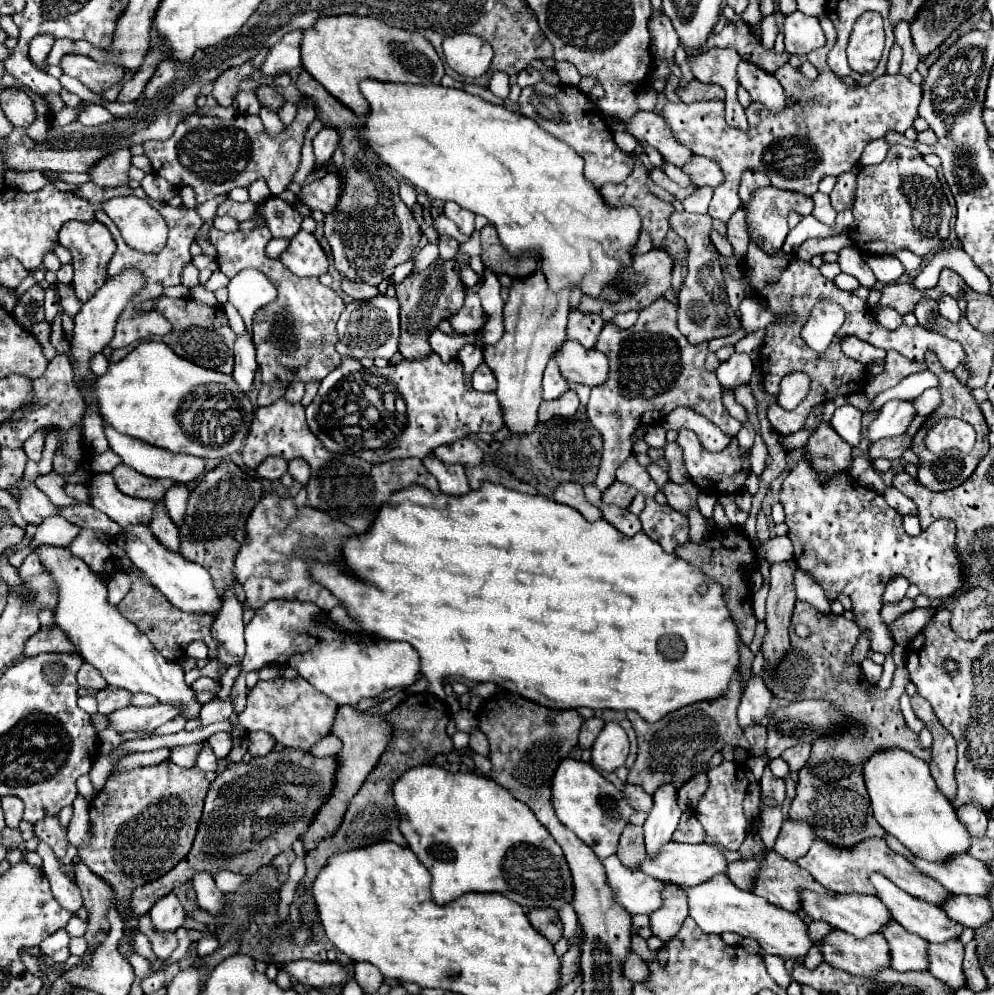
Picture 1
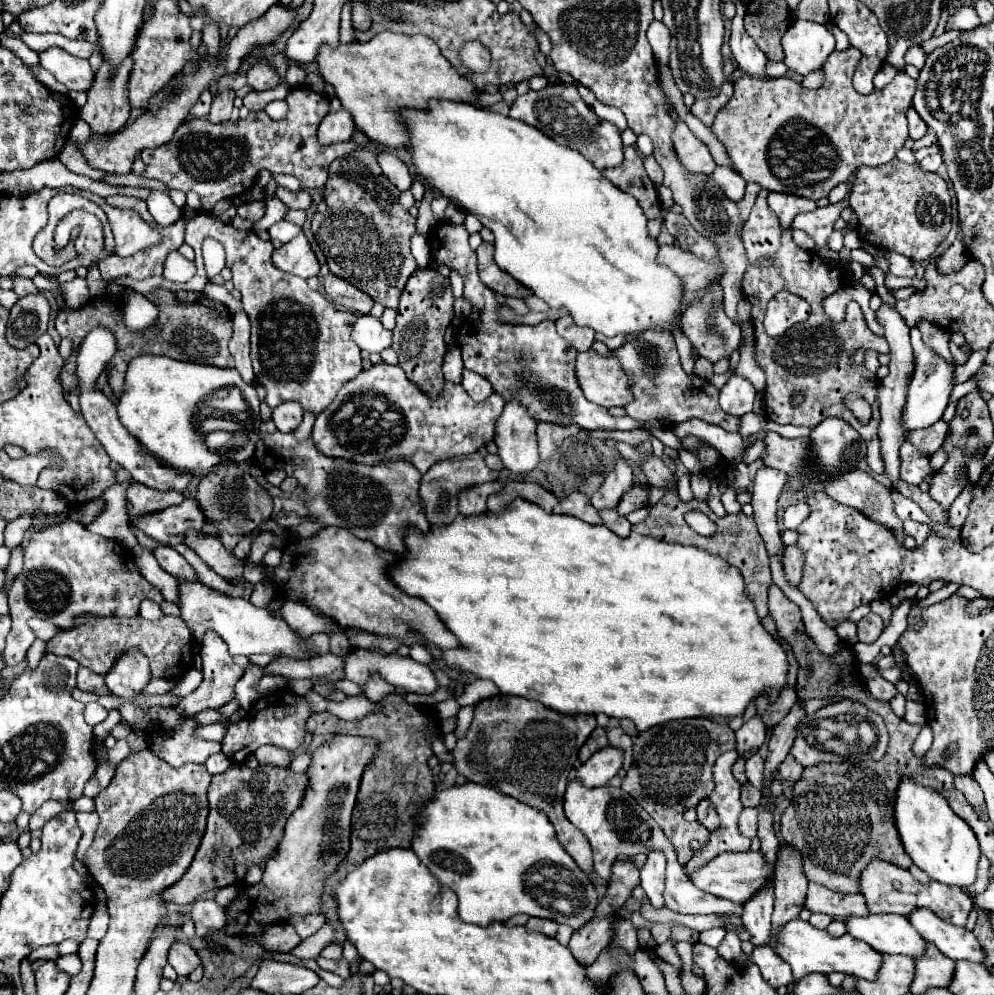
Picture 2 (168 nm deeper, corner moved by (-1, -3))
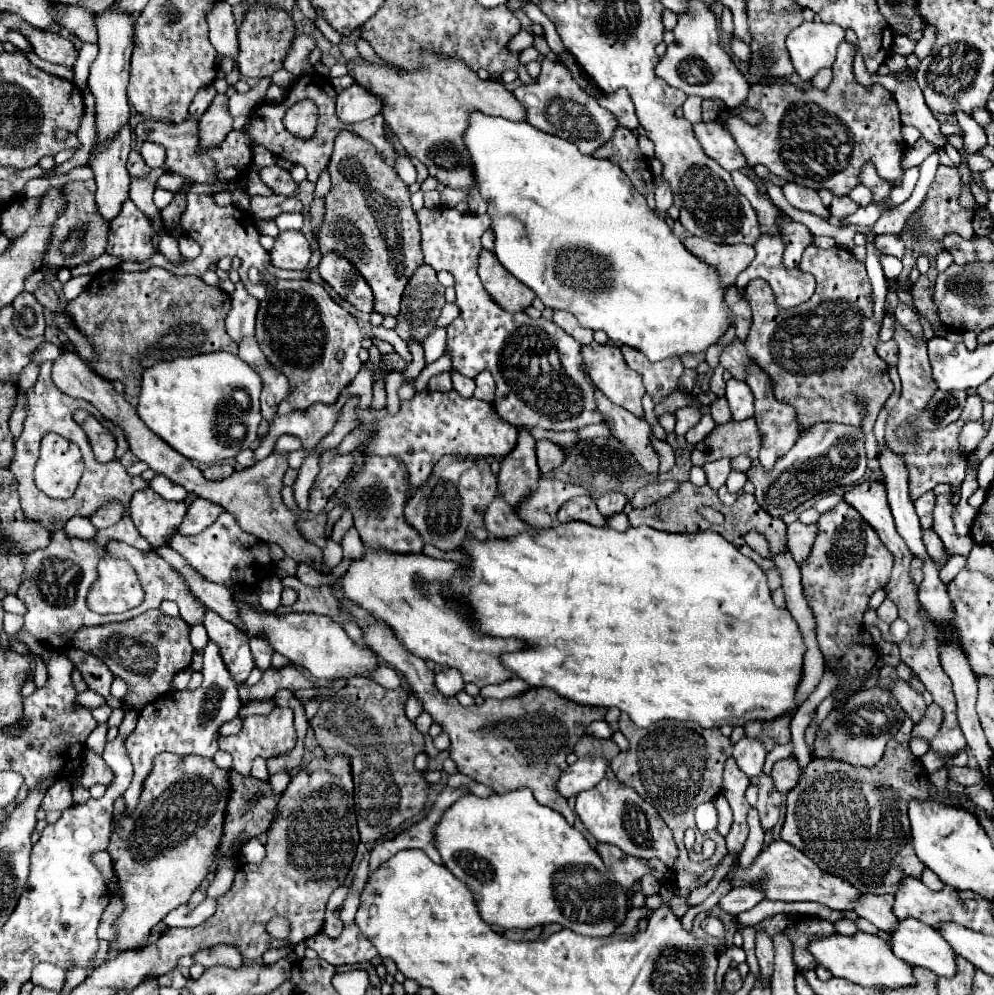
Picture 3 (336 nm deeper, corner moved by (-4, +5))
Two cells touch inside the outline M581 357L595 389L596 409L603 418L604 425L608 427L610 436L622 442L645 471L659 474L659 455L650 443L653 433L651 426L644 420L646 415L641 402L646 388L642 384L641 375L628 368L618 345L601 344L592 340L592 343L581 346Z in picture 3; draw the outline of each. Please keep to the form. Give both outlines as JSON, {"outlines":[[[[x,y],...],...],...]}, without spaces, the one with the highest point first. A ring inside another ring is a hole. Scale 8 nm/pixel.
{"outlines":[[[[592,340],[592,343],[581,346],[581,357],[583,359],[583,366],[587,368],[593,386],[603,391],[604,395],[614,405],[633,413],[633,416],[638,417],[638,419],[646,419],[645,411],[641,403],[646,388],[642,384],[641,375],[637,371],[628,368],[628,364],[624,361],[618,345],[601,344]]],[[[596,386],[594,400],[596,409],[603,418],[603,423],[608,427],[610,436],[623,443],[632,453],[637,464],[651,474],[659,474],[659,455],[652,447],[650,440],[651,426],[647,421],[638,419],[633,413],[614,405],[603,391]]]]}

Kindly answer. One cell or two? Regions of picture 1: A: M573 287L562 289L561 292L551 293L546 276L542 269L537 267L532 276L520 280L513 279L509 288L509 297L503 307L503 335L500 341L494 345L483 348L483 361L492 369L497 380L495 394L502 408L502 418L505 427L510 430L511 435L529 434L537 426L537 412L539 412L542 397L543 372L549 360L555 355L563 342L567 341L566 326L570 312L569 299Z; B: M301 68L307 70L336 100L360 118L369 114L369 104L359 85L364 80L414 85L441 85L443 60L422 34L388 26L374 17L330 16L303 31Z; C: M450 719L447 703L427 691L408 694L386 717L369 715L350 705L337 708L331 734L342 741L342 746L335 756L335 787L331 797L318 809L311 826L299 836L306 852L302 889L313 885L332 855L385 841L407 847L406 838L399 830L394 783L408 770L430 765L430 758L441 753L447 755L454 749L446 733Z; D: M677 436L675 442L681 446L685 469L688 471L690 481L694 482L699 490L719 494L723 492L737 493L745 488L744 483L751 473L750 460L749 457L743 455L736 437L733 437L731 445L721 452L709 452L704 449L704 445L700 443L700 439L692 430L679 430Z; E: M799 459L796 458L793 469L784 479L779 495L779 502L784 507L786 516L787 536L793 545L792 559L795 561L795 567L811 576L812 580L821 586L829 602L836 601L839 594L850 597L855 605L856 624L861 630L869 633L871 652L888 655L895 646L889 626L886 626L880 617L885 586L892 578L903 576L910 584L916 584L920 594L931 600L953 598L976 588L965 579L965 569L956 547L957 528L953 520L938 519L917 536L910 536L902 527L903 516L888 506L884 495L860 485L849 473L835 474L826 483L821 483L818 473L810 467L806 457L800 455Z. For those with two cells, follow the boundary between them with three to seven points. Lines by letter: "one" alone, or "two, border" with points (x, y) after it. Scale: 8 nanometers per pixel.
A: one
B: one
C: two, border (385, 717), (391, 726), (391, 737), (377, 763), (349, 801), (336, 831), (306, 853)
D: one
E: one

